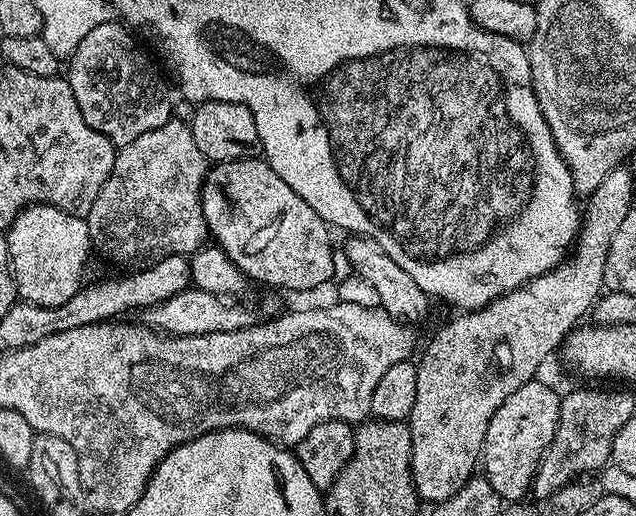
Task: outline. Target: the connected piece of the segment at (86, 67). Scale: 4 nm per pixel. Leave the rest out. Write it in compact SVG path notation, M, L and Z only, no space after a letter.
M117 22L96 25L96 29L76 45L68 60L68 78L84 121L88 121L96 133L108 137L115 148L121 149L136 141L136 137L160 129L160 125L172 118L172 111L157 69L125 31L127 28Z

